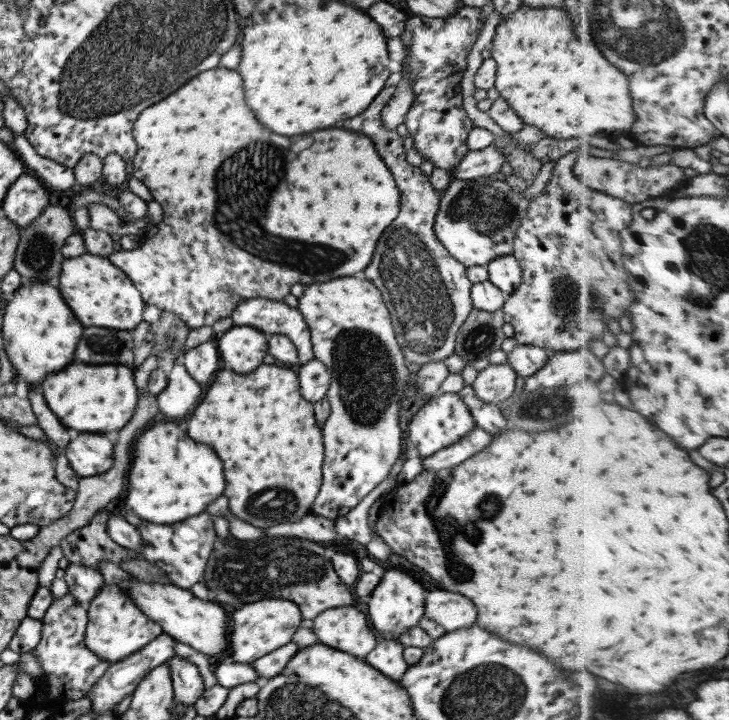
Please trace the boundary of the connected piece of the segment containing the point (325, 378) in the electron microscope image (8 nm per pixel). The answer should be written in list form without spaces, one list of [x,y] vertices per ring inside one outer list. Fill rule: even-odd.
[[[313,358],[302,364],[297,370],[297,378],[299,378],[299,392],[307,402],[313,403],[326,396],[330,374],[319,360]]]

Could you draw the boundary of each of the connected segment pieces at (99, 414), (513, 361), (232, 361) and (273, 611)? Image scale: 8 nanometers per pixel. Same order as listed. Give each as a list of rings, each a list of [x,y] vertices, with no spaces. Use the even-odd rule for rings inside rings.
[[[71,364],[63,370],[48,374],[39,384],[47,408],[58,421],[75,433],[107,432],[125,426],[135,410],[138,399],[137,388],[133,386],[133,370],[123,365],[85,366]]]
[[[515,345],[506,354],[506,359],[507,364],[516,372],[517,376],[527,378],[545,364],[550,354],[551,352],[543,348],[531,345]]]
[[[233,326],[226,330],[217,340],[218,356],[224,362],[224,368],[237,374],[247,374],[261,364],[267,352],[266,335],[250,326]]]
[[[270,598],[261,601],[250,602],[243,605],[240,609],[235,609],[231,616],[231,633],[227,635],[228,648],[225,652],[225,660],[237,662],[239,664],[253,663],[257,658],[270,654],[271,651],[291,642],[291,636],[300,627],[302,616],[298,606],[287,599]]]

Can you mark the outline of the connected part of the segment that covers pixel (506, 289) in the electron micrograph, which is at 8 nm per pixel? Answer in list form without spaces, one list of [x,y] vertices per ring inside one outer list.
[[[512,255],[495,257],[486,264],[488,281],[502,290],[507,296],[520,283],[521,269]]]

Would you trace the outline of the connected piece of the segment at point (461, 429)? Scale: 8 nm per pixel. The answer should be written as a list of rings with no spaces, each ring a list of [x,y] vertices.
[[[436,393],[415,408],[407,426],[407,442],[413,453],[424,459],[451,444],[456,444],[474,427],[474,420],[467,405],[457,393]]]

